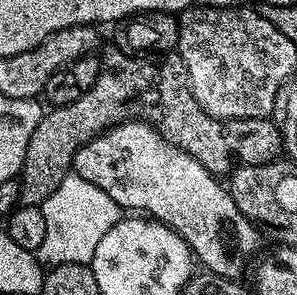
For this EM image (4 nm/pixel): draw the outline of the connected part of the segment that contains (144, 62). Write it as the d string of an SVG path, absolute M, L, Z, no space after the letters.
M108 49L107 55L102 55L97 81L93 88L85 92L73 104L57 106L48 109L43 119L33 128L33 136L29 136L29 148L25 148L25 160L19 169L19 205L42 207L43 201L53 196L53 188L61 184L61 180L72 169L75 153L89 140L98 134L112 130L128 120L147 122L154 126L164 138L168 138L173 145L181 148L193 160L197 160L213 175L227 176L237 166L252 166L274 162L280 157L281 135L275 123L270 118L214 118L207 114L197 104L187 79L187 69L183 67L183 59L178 53L172 52L163 57L155 56L128 56L121 50Z

